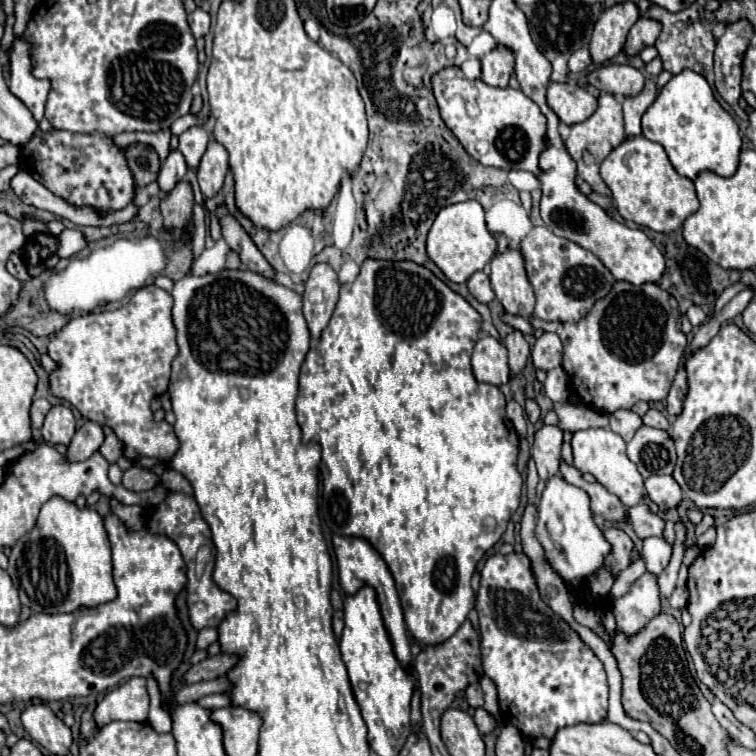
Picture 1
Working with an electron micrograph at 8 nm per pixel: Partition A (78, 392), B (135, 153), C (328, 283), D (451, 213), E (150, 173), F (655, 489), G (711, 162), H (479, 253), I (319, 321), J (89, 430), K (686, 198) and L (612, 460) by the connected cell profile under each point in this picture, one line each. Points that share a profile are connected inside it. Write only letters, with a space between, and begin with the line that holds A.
A
B E
C I
D H
F
G
J
K
L

